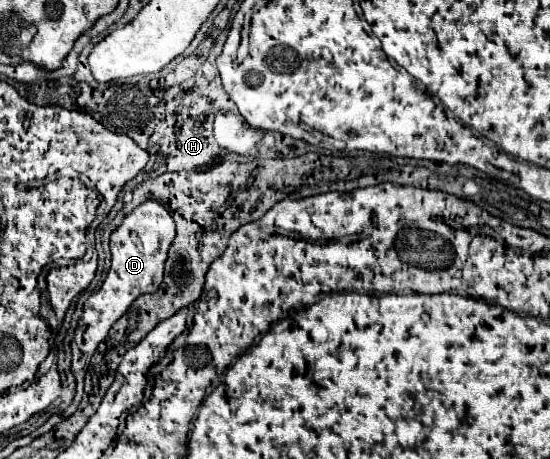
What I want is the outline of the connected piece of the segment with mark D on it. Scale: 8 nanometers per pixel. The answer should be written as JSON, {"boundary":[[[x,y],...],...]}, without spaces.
{"boundary":[[[146,201],[140,207],[136,207],[122,225],[112,233],[110,237],[110,251],[112,251],[112,267],[102,283],[102,287],[88,297],[84,303],[84,313],[78,323],[78,331],[74,333],[74,339],[70,343],[72,349],[72,373],[76,377],[76,395],[72,405],[64,411],[66,415],[72,415],[84,395],[84,375],[88,371],[90,359],[96,353],[96,347],[108,337],[110,327],[130,309],[130,305],[144,293],[156,293],[162,275],[164,275],[164,263],[168,259],[168,249],[174,243],[176,237],[176,225],[168,211],[156,203]]]}

